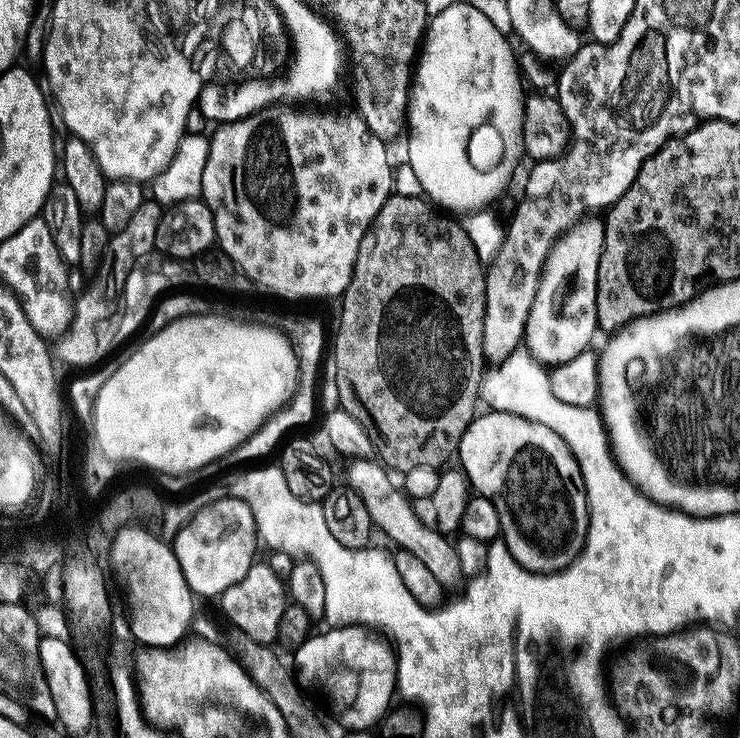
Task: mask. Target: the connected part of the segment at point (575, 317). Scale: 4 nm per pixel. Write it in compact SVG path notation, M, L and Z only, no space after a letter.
M588 214L571 224L552 243L544 269L540 272L540 281L536 284L522 341L523 347L538 363L545 366L565 364L570 362L570 358L593 347L592 339L598 333L596 295L603 241L603 219L599 215Z

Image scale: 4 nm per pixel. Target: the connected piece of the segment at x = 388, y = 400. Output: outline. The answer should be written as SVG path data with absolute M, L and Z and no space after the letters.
M391 195L378 210L371 229L364 235L358 246L358 258L354 262L352 277L348 283L340 304L340 321L336 324L336 333L330 336L330 358L332 368L336 371L336 392L340 395L339 407L352 415L358 423L371 433L378 444L378 456L391 471L403 474L415 470L418 466L443 469L448 459L457 455L462 434L470 426L478 412L478 388L468 379L472 375L483 377L486 371L486 361L482 350L482 326L484 325L484 273L482 262L476 257L476 250L468 240L467 234L459 223L433 208L427 199Z

